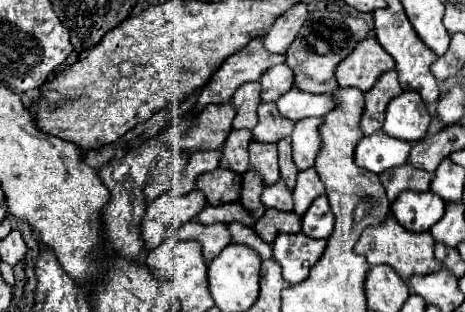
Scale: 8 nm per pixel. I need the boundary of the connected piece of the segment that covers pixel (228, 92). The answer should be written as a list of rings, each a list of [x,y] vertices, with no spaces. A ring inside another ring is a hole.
[[[254,38],[246,48],[228,56],[224,64],[214,72],[208,86],[202,90],[198,104],[194,110],[202,112],[208,104],[224,104],[230,102],[234,92],[252,80],[260,80],[260,76],[276,66],[282,64],[286,58],[284,54],[272,54],[264,48],[260,38]]]

